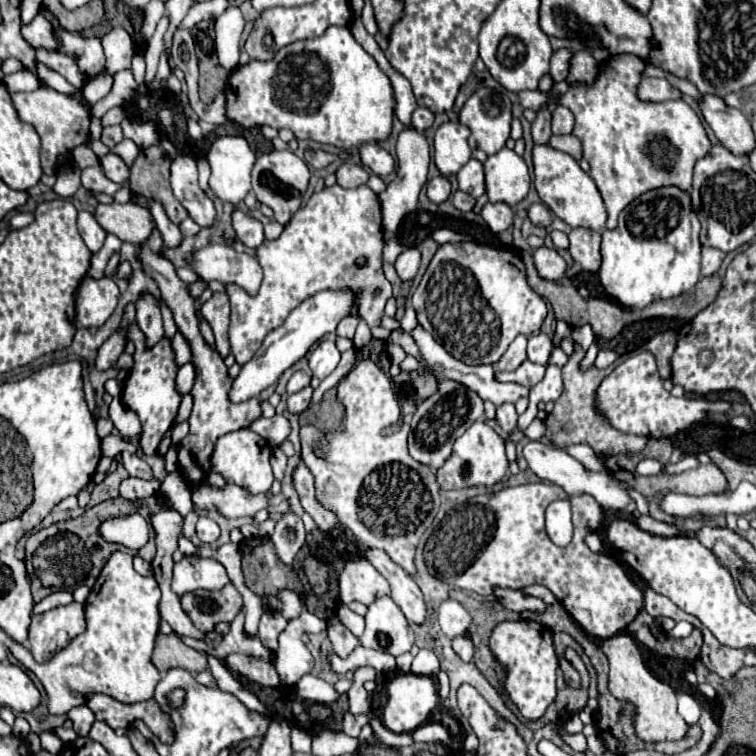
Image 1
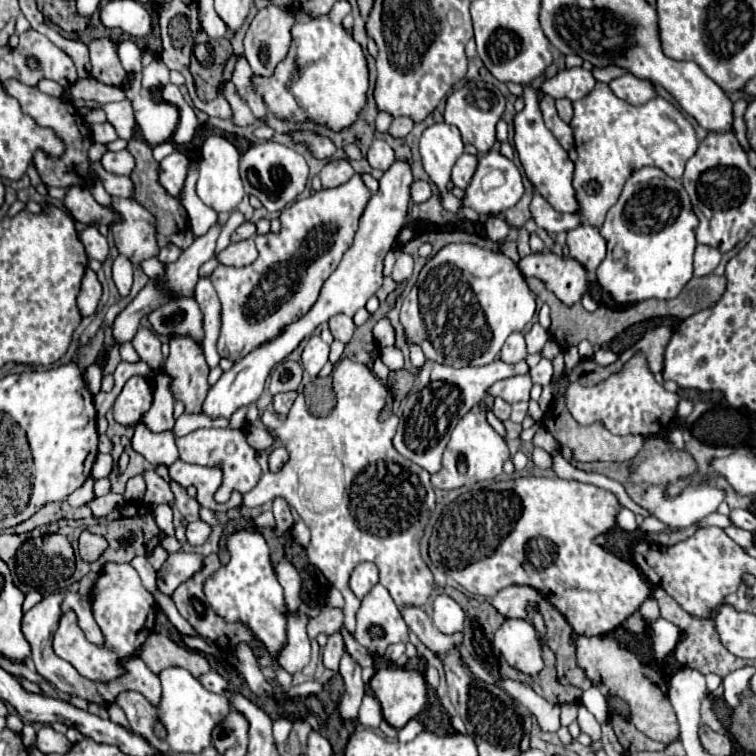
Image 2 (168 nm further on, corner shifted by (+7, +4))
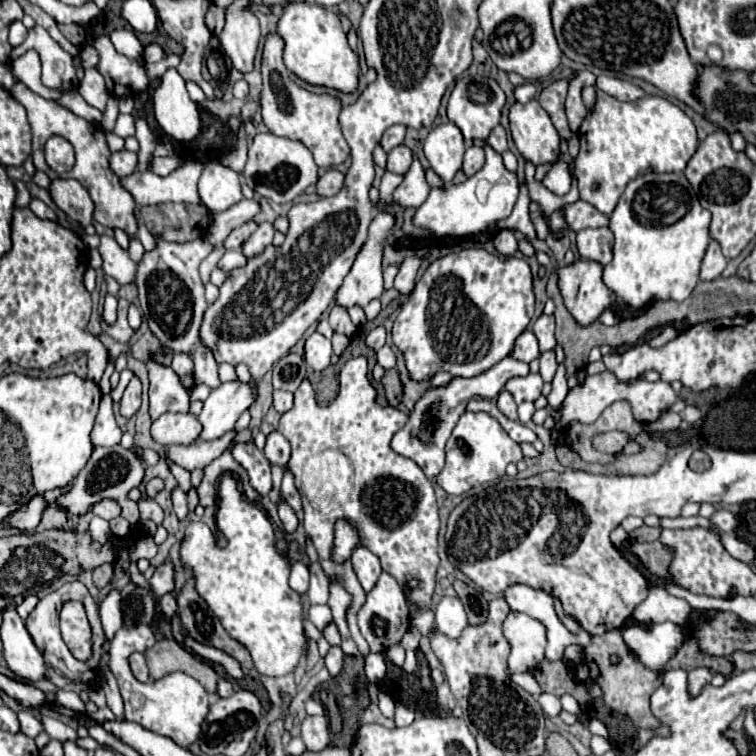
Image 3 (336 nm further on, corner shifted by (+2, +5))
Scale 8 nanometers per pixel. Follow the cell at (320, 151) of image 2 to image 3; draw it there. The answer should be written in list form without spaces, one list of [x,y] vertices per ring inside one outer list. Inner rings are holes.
[[[269,34],[265,48],[263,48],[263,92],[261,92],[261,116],[263,124],[269,128],[269,132],[285,138],[297,138],[305,142],[305,146],[311,150],[315,164],[319,168],[335,168],[349,156],[349,144],[341,134],[339,126],[339,112],[341,112],[341,100],[331,94],[315,94],[309,92],[297,82],[291,80],[289,70],[283,64],[283,46],[281,38],[277,34]]]

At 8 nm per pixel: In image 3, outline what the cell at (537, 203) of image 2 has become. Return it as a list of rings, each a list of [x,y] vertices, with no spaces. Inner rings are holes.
[[[577,200],[573,204],[563,206],[565,208],[565,218],[571,230],[583,230],[583,228],[601,228],[609,226],[609,216],[601,214],[593,204],[585,200]]]

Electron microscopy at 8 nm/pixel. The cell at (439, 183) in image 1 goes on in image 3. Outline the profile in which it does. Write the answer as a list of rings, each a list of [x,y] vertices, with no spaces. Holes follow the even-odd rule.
[[[415,158],[411,170],[405,174],[403,182],[393,192],[393,204],[401,208],[417,208],[429,196],[429,184],[425,182],[423,168]]]

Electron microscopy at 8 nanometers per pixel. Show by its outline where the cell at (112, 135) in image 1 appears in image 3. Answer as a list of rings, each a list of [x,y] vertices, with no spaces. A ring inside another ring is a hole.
[[[85,68],[85,78],[79,84],[79,94],[95,108],[99,108],[101,112],[105,110],[105,102],[109,98],[107,90],[105,90],[105,82],[103,76],[99,74],[97,68]]]

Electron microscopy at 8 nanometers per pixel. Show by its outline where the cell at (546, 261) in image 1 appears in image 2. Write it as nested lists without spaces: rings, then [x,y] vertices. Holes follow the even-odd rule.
[[[552,251],[530,253],[518,263],[524,277],[540,279],[560,301],[576,303],[588,287],[586,271],[576,259],[564,259]]]

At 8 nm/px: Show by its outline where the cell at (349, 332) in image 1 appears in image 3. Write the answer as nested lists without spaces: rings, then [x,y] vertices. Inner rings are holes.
[[[335,306],[335,308],[331,310],[331,314],[329,314],[329,324],[331,324],[331,328],[333,328],[335,332],[345,334],[345,336],[353,336],[355,330],[357,330],[357,326],[351,322],[351,318],[349,318],[349,314],[347,314],[347,310],[345,310],[343,306]]]

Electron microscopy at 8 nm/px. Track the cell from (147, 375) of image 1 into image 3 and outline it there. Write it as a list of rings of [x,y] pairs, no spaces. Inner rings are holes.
[[[135,376],[131,378],[119,406],[121,406],[121,414],[125,418],[131,418],[139,410],[139,406],[141,406],[141,382],[139,382],[139,378],[135,378]]]

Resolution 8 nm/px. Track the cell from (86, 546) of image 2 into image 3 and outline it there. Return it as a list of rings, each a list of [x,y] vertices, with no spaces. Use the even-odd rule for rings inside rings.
[[[101,564],[93,570],[93,582],[97,584],[99,590],[109,582],[111,576],[113,576],[113,564]]]

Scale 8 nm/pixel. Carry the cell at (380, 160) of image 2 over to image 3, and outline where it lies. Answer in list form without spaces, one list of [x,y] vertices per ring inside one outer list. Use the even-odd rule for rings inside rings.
[[[397,146],[389,152],[389,160],[387,160],[387,170],[395,172],[395,174],[407,174],[409,166],[413,162],[413,152],[407,146]]]

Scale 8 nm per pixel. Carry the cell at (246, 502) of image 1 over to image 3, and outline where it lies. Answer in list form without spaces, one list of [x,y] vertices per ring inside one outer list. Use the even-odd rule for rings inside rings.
[[[353,358],[349,360],[339,373],[340,390],[333,404],[327,406],[319,406],[315,402],[315,394],[313,394],[313,386],[309,384],[309,380],[303,380],[299,384],[299,388],[295,390],[295,404],[289,412],[285,412],[279,420],[279,432],[291,442],[291,460],[289,460],[289,468],[293,470],[295,478],[303,478],[303,488],[311,488],[311,480],[309,478],[337,478],[337,500],[329,500],[325,504],[311,504],[311,494],[307,498],[307,494],[303,494],[303,510],[307,514],[307,536],[311,538],[321,566],[325,570],[327,576],[341,576],[345,578],[345,588],[353,594],[353,604],[351,610],[347,614],[347,622],[351,626],[351,636],[359,648],[359,652],[363,656],[369,654],[369,646],[365,642],[365,638],[361,636],[361,632],[357,630],[357,616],[355,612],[361,608],[363,604],[363,590],[361,584],[357,582],[357,576],[353,574],[353,568],[349,566],[349,562],[345,562],[345,566],[333,566],[333,562],[329,562],[329,550],[331,550],[331,540],[333,540],[333,524],[337,518],[353,518],[353,522],[359,524],[361,530],[369,530],[369,548],[373,550],[373,554],[381,560],[381,566],[385,572],[389,572],[393,578],[397,578],[397,582],[401,588],[407,586],[407,582],[411,578],[418,580],[418,585],[409,594],[405,596],[405,600],[409,604],[419,604],[421,606],[421,586],[425,586],[425,606],[431,602],[431,594],[435,588],[435,572],[439,566],[439,554],[437,554],[437,536],[439,536],[439,508],[437,508],[437,500],[435,500],[435,492],[431,482],[425,478],[425,474],[421,472],[421,468],[407,460],[401,458],[399,454],[395,454],[389,446],[393,434],[397,430],[401,430],[405,426],[405,422],[409,420],[409,416],[397,408],[383,408],[375,402],[375,388],[369,384],[369,376],[367,376],[369,368],[367,368],[367,358]]]

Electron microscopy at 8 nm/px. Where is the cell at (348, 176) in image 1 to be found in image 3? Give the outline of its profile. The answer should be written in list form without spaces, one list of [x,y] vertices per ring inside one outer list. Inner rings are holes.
[[[335,168],[323,172],[323,176],[321,176],[319,182],[317,182],[317,194],[319,194],[321,198],[325,198],[325,196],[335,196],[335,194],[341,190],[341,186],[343,186],[343,178],[345,178],[345,176],[343,176],[339,170],[335,170]]]

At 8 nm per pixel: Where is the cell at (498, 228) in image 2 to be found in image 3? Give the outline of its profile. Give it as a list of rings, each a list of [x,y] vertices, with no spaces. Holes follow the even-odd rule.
[[[503,228],[503,230],[495,236],[493,246],[495,246],[495,250],[497,250],[499,254],[503,254],[503,256],[513,256],[513,254],[517,252],[517,238],[515,238],[515,234],[513,234],[511,230]]]

